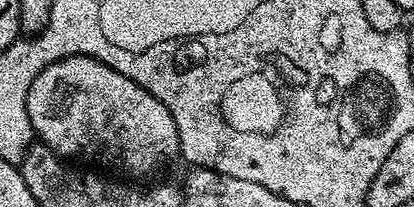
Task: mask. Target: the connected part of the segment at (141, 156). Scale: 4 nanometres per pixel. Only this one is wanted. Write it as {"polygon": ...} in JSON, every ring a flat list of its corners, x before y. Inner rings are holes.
{"polygon":[[67,56,65,60,54,62,50,66,43,68,38,75,32,80,32,85,28,91,28,117,32,123,32,130,35,139,48,147,51,152,56,153,61,158,72,158,68,156,105,156,112,164,117,164,124,172,133,172,134,175,140,176,143,172,152,172,167,156,180,156,180,139,178,138,178,126,174,126,174,118,154,94,150,94,138,82,126,78,126,74,118,74,110,65,95,60,89,56]]}

